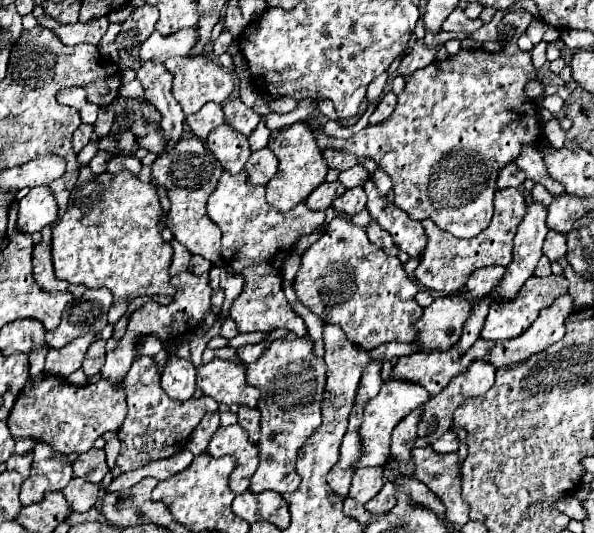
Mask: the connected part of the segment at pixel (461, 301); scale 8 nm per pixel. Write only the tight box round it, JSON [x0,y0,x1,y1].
[417,296,471,352]

